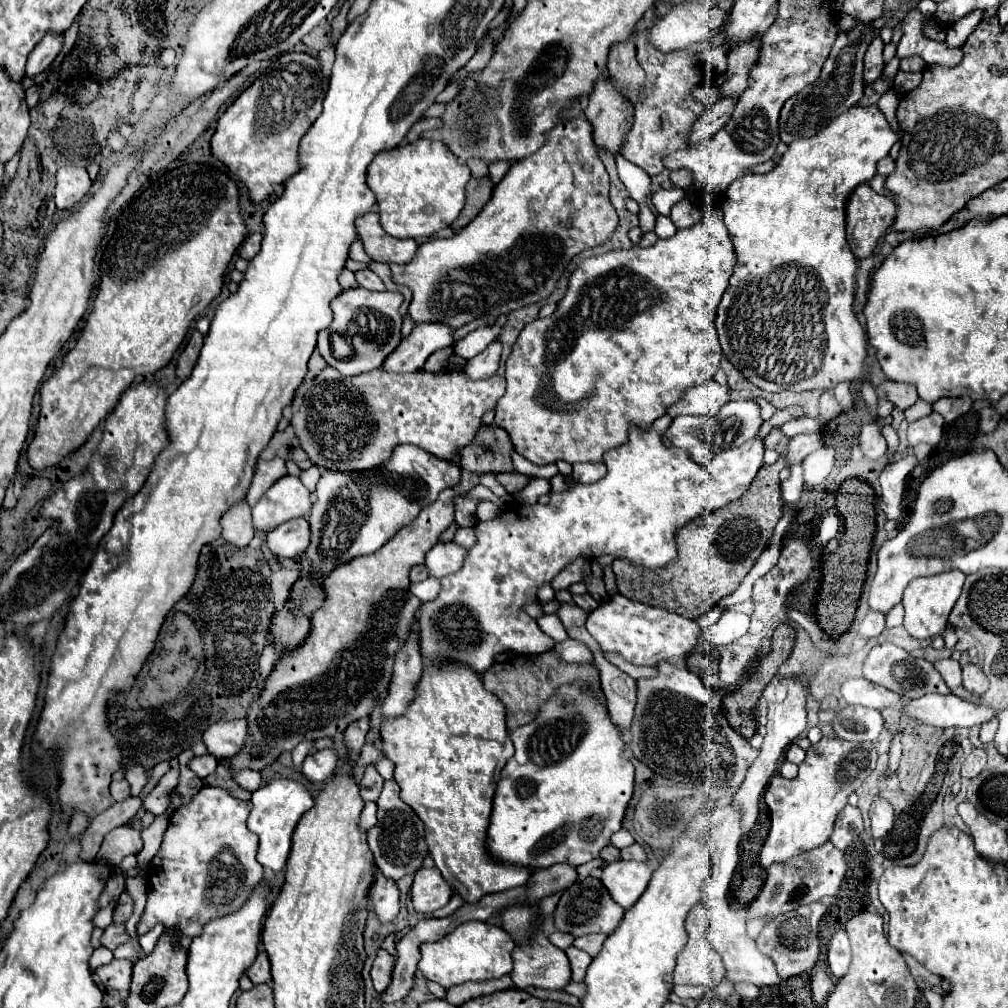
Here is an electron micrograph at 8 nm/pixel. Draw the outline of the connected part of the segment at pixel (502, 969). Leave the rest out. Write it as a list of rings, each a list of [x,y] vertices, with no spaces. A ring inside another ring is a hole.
[[[469,921],[457,927],[453,933],[445,935],[445,939],[441,941],[423,943],[419,969],[425,975],[425,979],[435,981],[445,989],[467,981],[489,981],[513,971],[513,959],[511,959],[513,949],[515,943],[511,935],[501,927],[483,921]]]

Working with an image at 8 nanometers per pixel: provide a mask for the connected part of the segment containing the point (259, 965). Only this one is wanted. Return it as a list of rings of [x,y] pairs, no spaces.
[[[261,951],[255,959],[255,963],[247,969],[247,977],[259,985],[259,983],[271,983],[271,973],[269,973],[269,959],[267,959],[267,953]]]

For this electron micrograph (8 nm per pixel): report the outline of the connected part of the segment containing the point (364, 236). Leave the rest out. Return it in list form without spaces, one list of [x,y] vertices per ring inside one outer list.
[[[369,211],[357,219],[357,233],[365,245],[365,253],[379,263],[409,263],[419,245],[415,239],[395,239],[379,223],[379,215]]]

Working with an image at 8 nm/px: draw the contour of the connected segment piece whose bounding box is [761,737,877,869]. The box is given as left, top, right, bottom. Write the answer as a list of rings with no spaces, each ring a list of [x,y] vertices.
[[[823,737],[819,743],[807,749],[807,757],[799,765],[799,775],[795,779],[785,779],[781,775],[775,775],[765,791],[765,803],[771,811],[771,831],[761,849],[761,867],[769,869],[773,863],[787,861],[793,855],[799,855],[803,851],[809,851],[813,847],[827,843],[833,833],[837,813],[847,805],[847,797],[853,791],[857,791],[861,783],[865,781],[865,777],[875,769],[875,761],[877,761],[877,751],[873,743],[859,745],[859,743],[849,743],[837,737]]]

